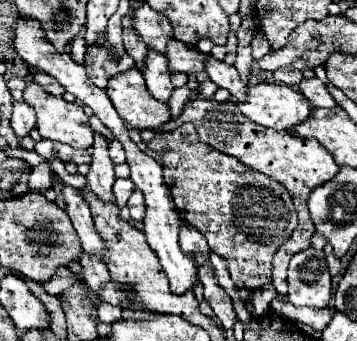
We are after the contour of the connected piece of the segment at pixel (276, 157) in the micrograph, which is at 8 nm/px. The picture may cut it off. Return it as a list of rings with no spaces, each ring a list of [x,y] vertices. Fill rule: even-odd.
[[[196,95],[186,103],[186,107],[178,115],[178,119],[172,119],[166,125],[162,125],[160,129],[152,129],[152,131],[168,133],[168,131],[180,127],[182,123],[192,123],[196,127],[202,143],[218,149],[224,155],[232,155],[238,161],[242,161],[244,165],[248,165],[250,169],[260,171],[260,173],[268,175],[270,179],[282,183],[288,189],[290,197],[296,201],[298,227],[296,227],[294,235],[290,237],[290,241],[286,241],[286,245],[282,245],[278,249],[278,253],[274,255],[274,265],[272,265],[272,285],[276,287],[276,291],[280,295],[286,295],[288,293],[288,285],[286,285],[288,263],[290,263],[292,255],[310,247],[310,237],[316,233],[314,223],[310,221],[310,213],[306,209],[306,199],[316,185],[326,183],[326,179],[332,179],[338,173],[338,165],[334,163],[334,157],[326,149],[322,149],[322,145],[318,145],[318,141],[300,139],[290,133],[278,133],[274,129],[262,129],[262,125],[254,125],[254,121],[246,119],[240,113],[238,105],[234,105],[232,101],[218,103],[214,99]]]

